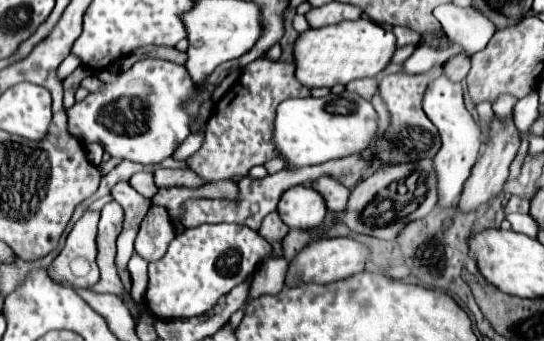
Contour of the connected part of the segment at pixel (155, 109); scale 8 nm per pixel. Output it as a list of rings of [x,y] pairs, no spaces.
[[[143,59],[127,71],[101,71],[99,79],[103,83],[99,91],[89,93],[65,111],[69,135],[83,145],[99,143],[111,157],[143,165],[157,165],[171,157],[189,135],[191,123],[181,109],[181,103],[185,103],[193,91],[193,81],[185,67],[161,59]]]

